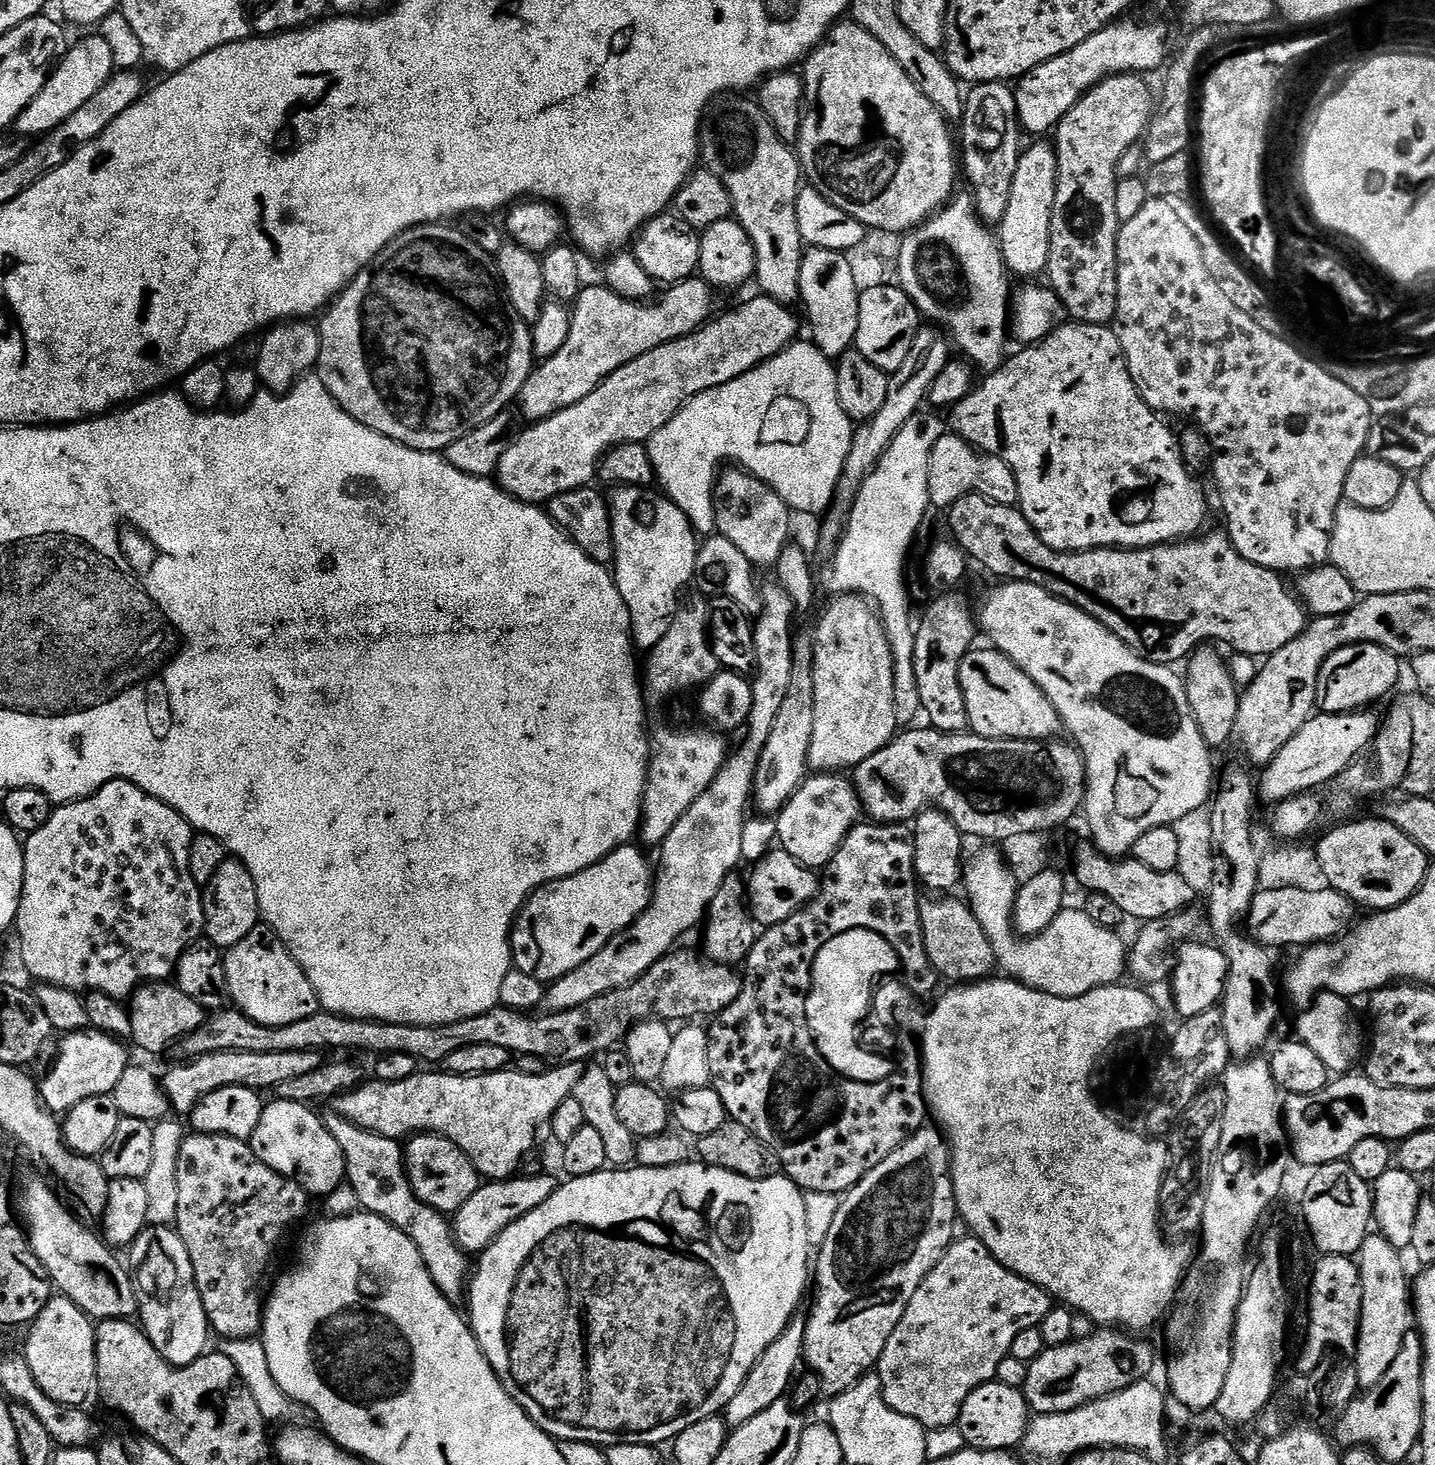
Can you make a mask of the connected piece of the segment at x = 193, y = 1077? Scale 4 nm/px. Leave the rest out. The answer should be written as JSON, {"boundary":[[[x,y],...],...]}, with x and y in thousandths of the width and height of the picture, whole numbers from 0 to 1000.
{"boundary":[[[199,717],[194,719],[150,718],[146,721],[139,721],[137,724],[125,725],[123,729],[118,730],[113,734],[113,741],[119,758],[133,760],[135,755],[138,755],[138,752],[141,752],[141,749],[144,749],[145,747],[149,747],[149,744],[155,744],[157,741],[191,744],[197,741],[197,739],[203,739],[205,736],[211,736],[213,733],[222,730],[224,726],[224,719],[212,717]]]}

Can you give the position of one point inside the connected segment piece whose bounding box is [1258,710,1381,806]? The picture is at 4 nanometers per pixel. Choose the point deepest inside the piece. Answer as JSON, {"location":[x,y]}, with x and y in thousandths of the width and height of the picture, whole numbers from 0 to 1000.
{"location":[926,507]}

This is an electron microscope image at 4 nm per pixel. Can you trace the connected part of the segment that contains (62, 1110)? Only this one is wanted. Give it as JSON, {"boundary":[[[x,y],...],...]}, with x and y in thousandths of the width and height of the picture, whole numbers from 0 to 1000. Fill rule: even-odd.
{"boundary":[[[59,703],[58,704],[48,704],[44,708],[42,713],[42,719],[39,721],[39,724],[36,726],[36,730],[31,734],[31,738],[27,738],[28,749],[31,750],[31,754],[37,760],[47,760],[52,758],[56,752],[61,749],[66,749],[68,747],[78,747],[78,745],[82,741],[85,733],[91,728],[89,724],[89,712],[80,710],[79,707],[75,707],[73,704],[66,703]]]}

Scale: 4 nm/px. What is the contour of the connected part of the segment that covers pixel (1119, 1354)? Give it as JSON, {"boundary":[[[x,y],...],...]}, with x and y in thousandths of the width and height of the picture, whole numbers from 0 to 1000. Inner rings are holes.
{"boundary":[[[764,908],[756,915],[748,914],[737,920],[728,920],[716,932],[712,949],[721,966],[740,965],[801,941],[805,931],[802,919],[794,911],[783,908]]]}

